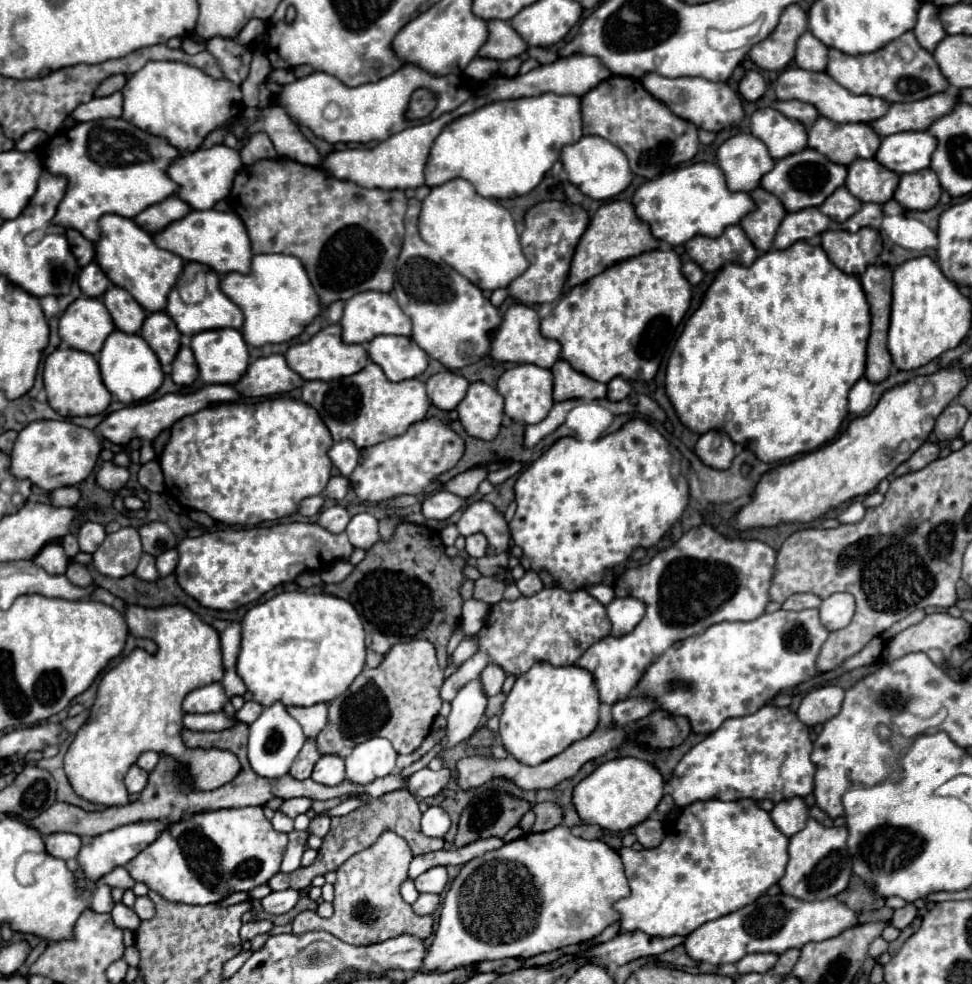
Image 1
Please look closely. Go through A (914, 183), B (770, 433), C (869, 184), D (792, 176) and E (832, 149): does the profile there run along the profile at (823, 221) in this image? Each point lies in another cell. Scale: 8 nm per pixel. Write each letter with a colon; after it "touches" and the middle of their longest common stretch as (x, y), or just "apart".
A: apart
B: touches (792, 244)
C: apart
D: touches (803, 208)
E: apart

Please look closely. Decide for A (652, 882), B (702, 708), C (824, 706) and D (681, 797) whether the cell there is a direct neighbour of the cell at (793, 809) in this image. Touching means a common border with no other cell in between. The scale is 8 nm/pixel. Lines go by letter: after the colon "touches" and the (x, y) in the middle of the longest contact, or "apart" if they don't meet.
A: touches (776, 826)
B: apart
C: apart
D: touches (789, 798)

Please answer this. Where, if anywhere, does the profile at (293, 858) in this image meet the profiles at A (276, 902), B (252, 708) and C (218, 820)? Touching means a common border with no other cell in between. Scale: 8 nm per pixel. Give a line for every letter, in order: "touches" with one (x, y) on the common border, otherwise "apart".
A: apart
B: apart
C: touches (284, 852)

